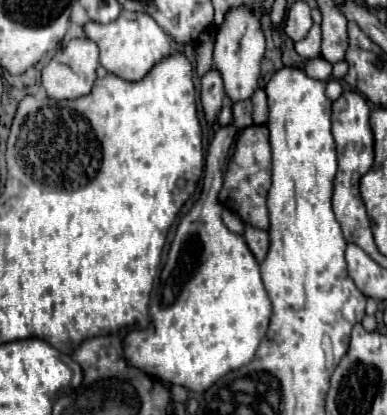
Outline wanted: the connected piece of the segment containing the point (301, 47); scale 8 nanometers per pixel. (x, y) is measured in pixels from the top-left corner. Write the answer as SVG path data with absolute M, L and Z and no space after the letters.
M312 25L310 33L300 39L296 45L294 45L296 53L306 57L306 59L312 59L312 57L318 57L318 51L320 51L320 25Z

